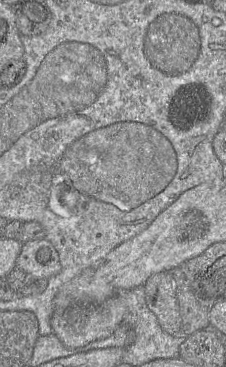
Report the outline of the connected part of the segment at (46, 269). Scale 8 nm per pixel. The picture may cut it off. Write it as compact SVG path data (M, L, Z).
M46 238L22 243L16 266L28 275L46 279L61 270L59 254Z

